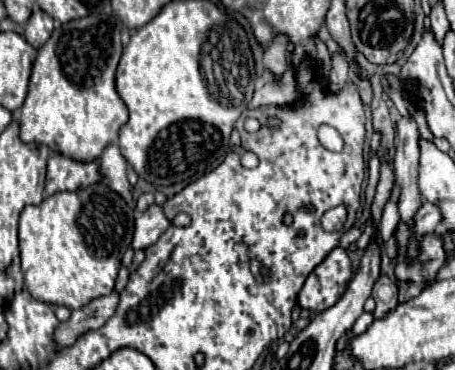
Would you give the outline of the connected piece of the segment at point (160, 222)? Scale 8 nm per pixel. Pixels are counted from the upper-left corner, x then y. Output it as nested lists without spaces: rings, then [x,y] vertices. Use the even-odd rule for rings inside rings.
[[[151,205],[147,211],[143,211],[135,223],[137,223],[137,229],[133,235],[135,251],[147,249],[149,245],[153,245],[161,237],[161,233],[171,225],[159,205]]]

